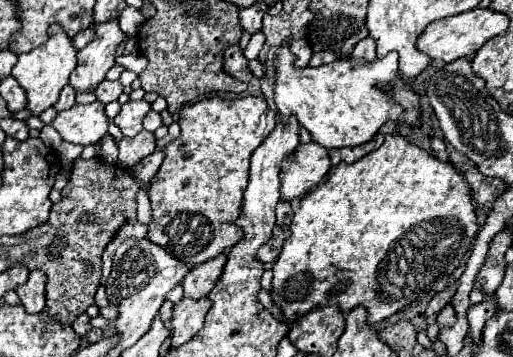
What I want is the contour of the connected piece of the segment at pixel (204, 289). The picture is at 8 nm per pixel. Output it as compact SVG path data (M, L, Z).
M221 253L215 259L209 259L201 265L195 265L195 269L185 277L185 297L201 299L213 289L217 277L223 271L223 265L227 261L227 253Z

